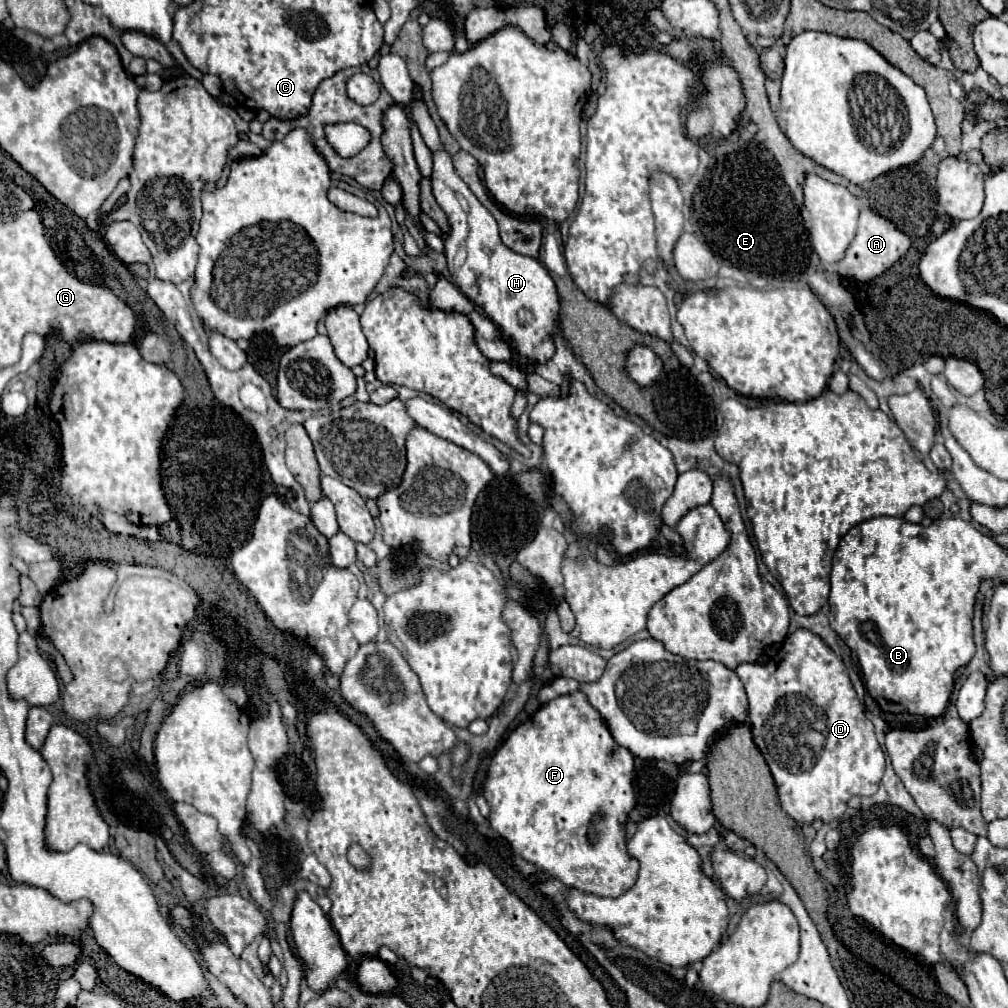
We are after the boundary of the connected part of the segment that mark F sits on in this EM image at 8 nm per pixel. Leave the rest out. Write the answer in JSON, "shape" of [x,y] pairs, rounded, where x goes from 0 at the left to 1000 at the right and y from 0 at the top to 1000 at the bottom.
{"shape":[[[569,688],[569,689],[558,689],[558,691],[552,691],[548,695],[544,695],[542,699],[538,699],[534,703],[534,707],[524,713],[522,717],[518,717],[512,725],[508,725],[504,729],[504,733],[494,741],[492,749],[488,751],[486,759],[484,759],[484,767],[482,767],[482,775],[480,775],[480,791],[486,799],[486,818],[488,822],[500,830],[510,846],[514,850],[518,850],[520,854],[536,860],[538,864],[542,864],[544,868],[556,872],[560,878],[567,880],[567,882],[573,882],[577,886],[587,886],[587,888],[595,888],[595,890],[613,890],[613,888],[619,888],[633,872],[633,852],[629,852],[625,846],[623,846],[623,832],[621,832],[621,814],[623,814],[623,807],[629,803],[631,799],[631,787],[629,787],[629,779],[627,779],[627,773],[629,773],[629,751],[623,743],[615,741],[609,731],[605,729],[601,717],[597,715],[597,711],[593,709],[593,705],[589,705],[585,701],[585,697],[581,695],[581,689],[577,688]]]}

